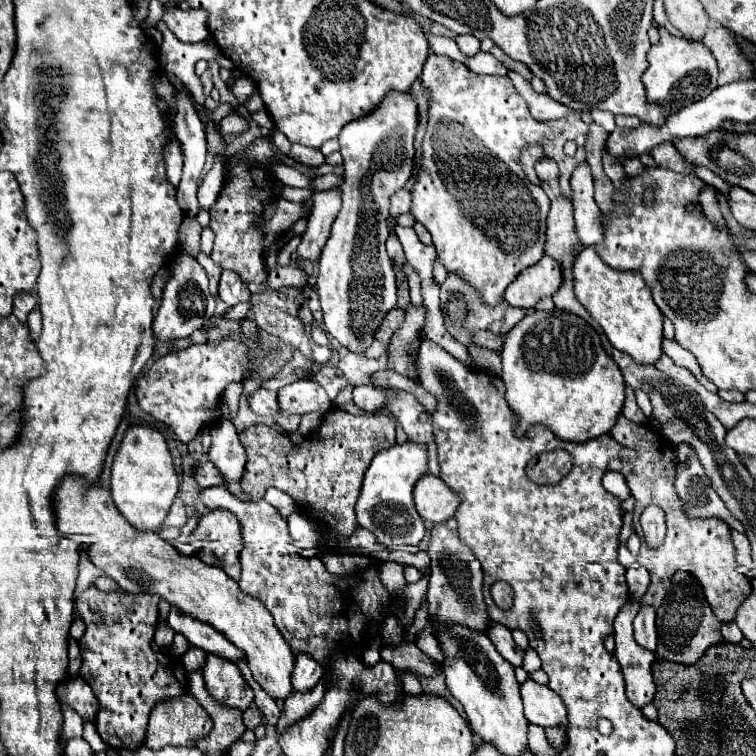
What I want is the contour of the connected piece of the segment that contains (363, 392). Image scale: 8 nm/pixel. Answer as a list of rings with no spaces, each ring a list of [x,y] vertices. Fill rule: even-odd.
[[[358,386],[354,388],[354,404],[366,412],[376,412],[386,402],[386,394],[380,390],[374,390],[370,386]]]

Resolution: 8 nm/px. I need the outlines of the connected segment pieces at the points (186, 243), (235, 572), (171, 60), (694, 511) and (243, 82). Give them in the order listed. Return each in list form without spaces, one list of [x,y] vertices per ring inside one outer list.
[[[184,218],[180,224],[178,244],[190,256],[196,256],[200,252],[200,230],[202,230],[202,226],[198,224],[196,218]]]
[[[210,510],[202,516],[194,534],[206,534],[206,546],[198,552],[198,558],[240,580],[242,530],[238,518],[230,510]]]
[[[162,20],[158,22],[158,30],[164,32],[164,44],[160,48],[162,68],[166,72],[174,74],[176,78],[180,78],[184,82],[184,86],[188,88],[188,92],[192,94],[194,104],[198,108],[206,110],[206,106],[204,106],[204,86],[202,86],[200,78],[194,72],[194,64],[198,60],[208,60],[208,58],[210,58],[208,62],[212,62],[220,54],[220,50],[205,41],[195,44],[180,42],[168,30],[168,26]]]
[[[696,458],[688,460],[688,464],[678,466],[676,478],[674,478],[674,488],[690,518],[716,516],[716,518],[726,520],[734,530],[740,528],[738,522],[734,520],[734,516],[726,510],[720,496],[712,490],[708,476],[704,474],[704,468],[700,466],[700,462]]]
[[[238,78],[232,86],[232,92],[234,92],[234,96],[238,98],[240,104],[246,104],[248,98],[254,94],[254,84],[248,78]]]

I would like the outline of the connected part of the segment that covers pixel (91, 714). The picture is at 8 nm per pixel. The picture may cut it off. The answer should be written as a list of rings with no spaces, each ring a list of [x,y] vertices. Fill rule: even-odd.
[[[68,678],[68,682],[56,688],[56,694],[62,704],[74,708],[86,722],[92,722],[96,718],[100,702],[96,702],[92,688],[82,678]]]

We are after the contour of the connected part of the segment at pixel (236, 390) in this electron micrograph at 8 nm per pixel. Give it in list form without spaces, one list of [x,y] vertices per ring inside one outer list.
[[[230,384],[224,392],[224,402],[230,410],[230,420],[234,420],[234,416],[238,414],[238,400],[240,400],[240,394],[242,394],[242,384]]]

